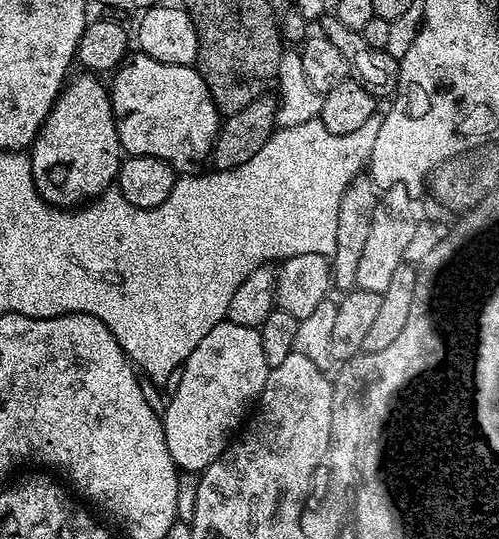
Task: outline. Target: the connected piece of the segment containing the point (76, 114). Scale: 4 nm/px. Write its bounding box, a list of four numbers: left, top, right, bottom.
[29,74,121,209]

